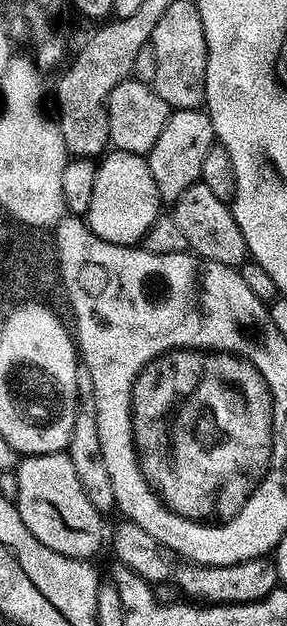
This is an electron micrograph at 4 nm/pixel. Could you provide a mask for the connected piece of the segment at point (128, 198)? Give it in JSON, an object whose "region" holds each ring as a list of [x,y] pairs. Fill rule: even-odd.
{"region":[[[110,150],[97,163],[95,185],[91,189],[87,210],[90,229],[103,237],[103,241],[124,247],[140,244],[163,211],[163,200],[155,185],[155,177],[151,177],[148,158],[126,151]]]}

